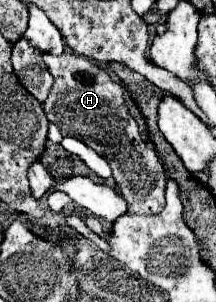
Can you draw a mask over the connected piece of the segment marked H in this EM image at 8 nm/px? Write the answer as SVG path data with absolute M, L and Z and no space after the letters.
M63 52L59 56L43 54L43 60L53 76L53 88L43 102L47 120L59 126L63 136L81 140L109 162L113 178L121 196L127 200L131 214L159 214L165 206L167 174L153 144L145 144L139 136L139 126L125 106L125 88L121 88L107 70L99 68L85 56Z

